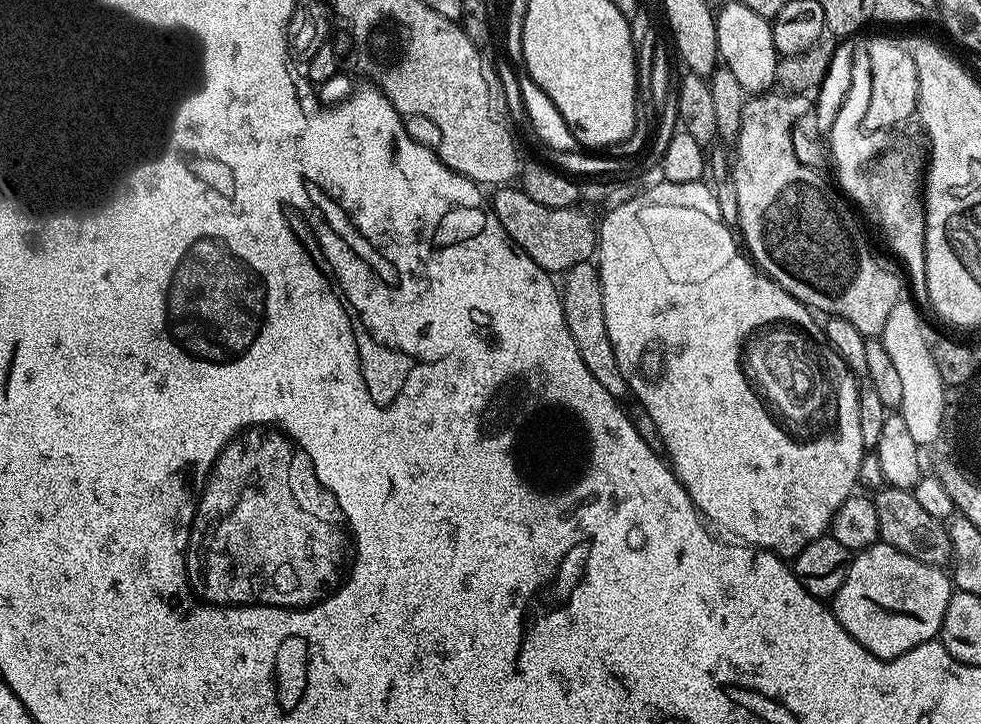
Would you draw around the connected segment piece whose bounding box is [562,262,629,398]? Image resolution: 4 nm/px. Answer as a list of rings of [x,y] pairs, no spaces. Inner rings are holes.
[[[592,262],[575,264],[573,268],[568,269],[563,280],[564,317],[566,326],[570,326],[570,338],[574,338],[574,346],[578,346],[578,354],[582,354],[590,374],[594,374],[594,378],[598,378],[598,382],[602,382],[602,386],[606,386],[612,396],[627,397],[628,383],[622,370],[618,370],[618,358],[614,358],[614,346],[610,342],[610,334],[606,334],[606,310],[599,267]]]

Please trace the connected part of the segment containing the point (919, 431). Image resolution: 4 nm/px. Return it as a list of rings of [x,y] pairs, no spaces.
[[[901,298],[886,317],[882,339],[902,381],[902,402],[898,414],[906,418],[906,427],[916,444],[932,446],[936,444],[940,428],[940,375],[936,373],[938,366],[935,365],[930,336],[924,333],[920,312],[915,307],[919,308],[911,299]]]

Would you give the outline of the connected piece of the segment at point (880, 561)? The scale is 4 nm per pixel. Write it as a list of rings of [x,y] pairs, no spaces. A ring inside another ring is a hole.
[[[877,542],[853,555],[846,582],[836,591],[834,611],[840,625],[867,652],[879,660],[893,660],[939,637],[953,591],[953,581],[943,567],[918,562],[894,546]]]

